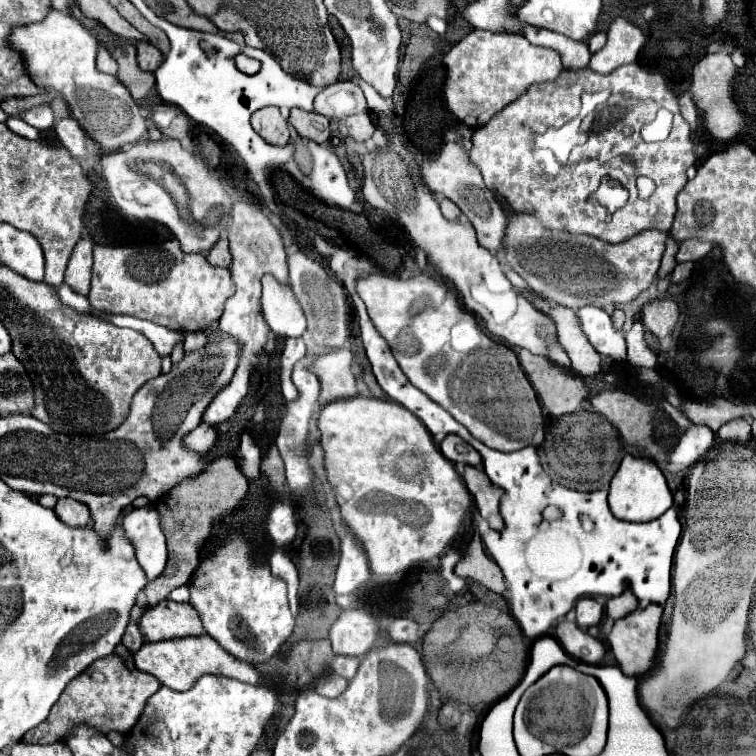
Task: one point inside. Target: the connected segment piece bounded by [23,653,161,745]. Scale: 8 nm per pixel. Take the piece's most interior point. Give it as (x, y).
(108, 696)

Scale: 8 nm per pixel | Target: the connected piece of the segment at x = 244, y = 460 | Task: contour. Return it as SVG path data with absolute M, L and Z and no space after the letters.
M247 431L247 435L243 437L243 449L239 451L239 463L241 463L241 471L245 477L249 479L257 479L259 477L259 447L255 447L253 435Z

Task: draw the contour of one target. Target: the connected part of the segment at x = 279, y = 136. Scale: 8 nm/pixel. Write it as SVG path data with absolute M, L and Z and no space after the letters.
M263 107L251 117L253 129L271 145L287 145L289 143L289 127L277 107Z

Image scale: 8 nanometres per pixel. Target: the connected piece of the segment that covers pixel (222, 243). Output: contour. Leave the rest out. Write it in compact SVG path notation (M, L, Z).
M227 237L219 239L217 245L207 253L207 261L215 267L229 267L231 265L231 253L229 253L229 245L227 245Z

